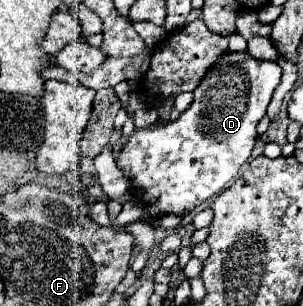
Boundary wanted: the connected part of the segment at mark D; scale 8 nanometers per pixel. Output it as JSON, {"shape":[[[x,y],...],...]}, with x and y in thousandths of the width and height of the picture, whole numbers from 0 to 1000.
{"shape":[[[749,173],[644,291],[630,350],[551,408],[446,422],[393,507],[393,552],[439,592],[446,644],[492,683],[604,703],[696,657],[822,520],[848,454],[848,402],[927,265],[908,199],[855,199],[809,173]]]}

